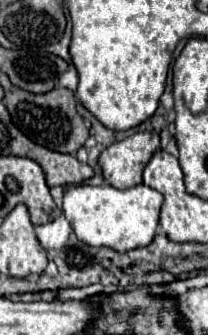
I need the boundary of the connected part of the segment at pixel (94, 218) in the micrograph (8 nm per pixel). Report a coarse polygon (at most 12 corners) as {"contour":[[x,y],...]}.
{"contour":[[73,185],[77,239],[117,253],[153,241],[163,195],[147,185]]}

